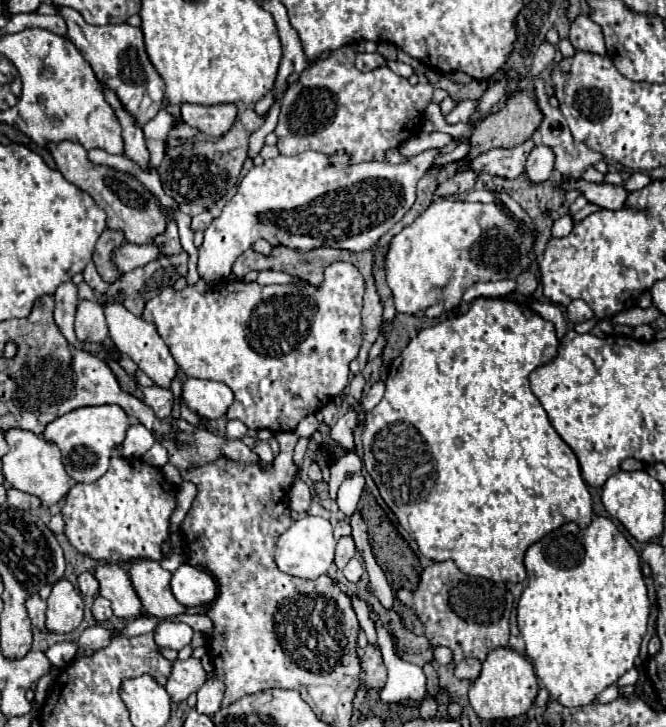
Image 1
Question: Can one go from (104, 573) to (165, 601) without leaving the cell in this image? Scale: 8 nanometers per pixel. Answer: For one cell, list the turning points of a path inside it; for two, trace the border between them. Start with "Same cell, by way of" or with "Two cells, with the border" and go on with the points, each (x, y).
Two cells, with the border (128, 568), (128, 573), (131, 577), (131, 582), (133, 583), (133, 586), (135, 587), (135, 590), (137, 591), (139, 598), (141, 599), (144, 613)

